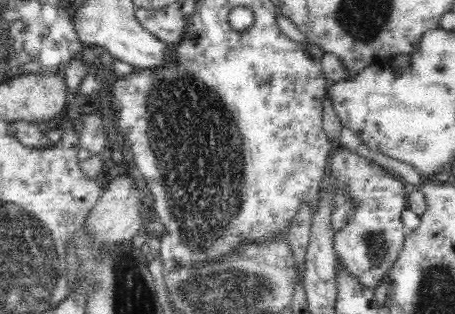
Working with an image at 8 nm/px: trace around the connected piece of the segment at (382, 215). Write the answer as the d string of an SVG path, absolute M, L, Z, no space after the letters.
M345 146L331 157L331 177L346 187L345 198L356 205L356 214L346 221L346 226L340 228L340 232L334 234L335 257L344 262L345 270L356 275L362 286L374 290L378 282L387 276L400 250L404 248L406 231L401 220L402 212L407 208L409 186Z

